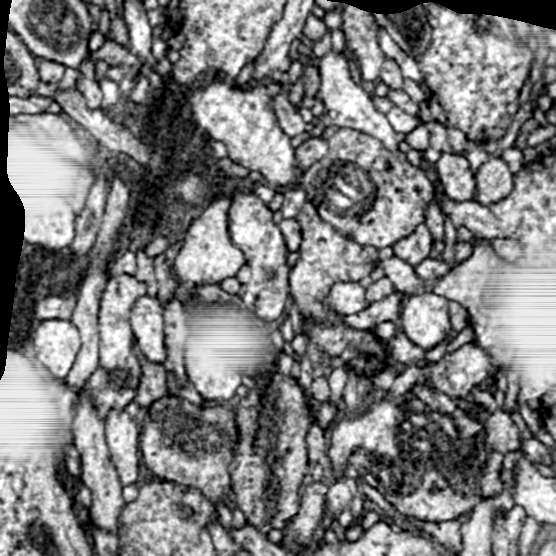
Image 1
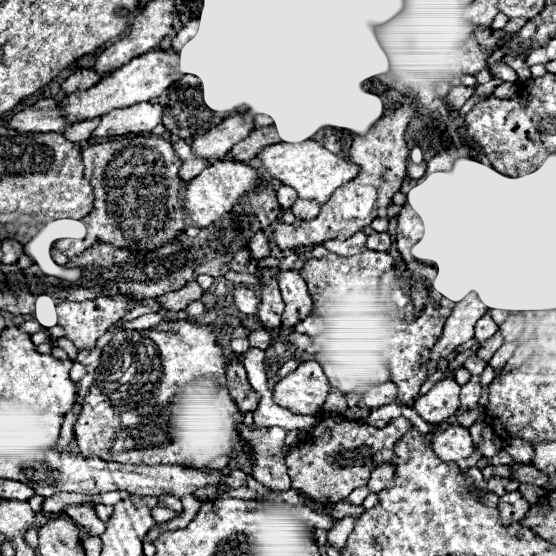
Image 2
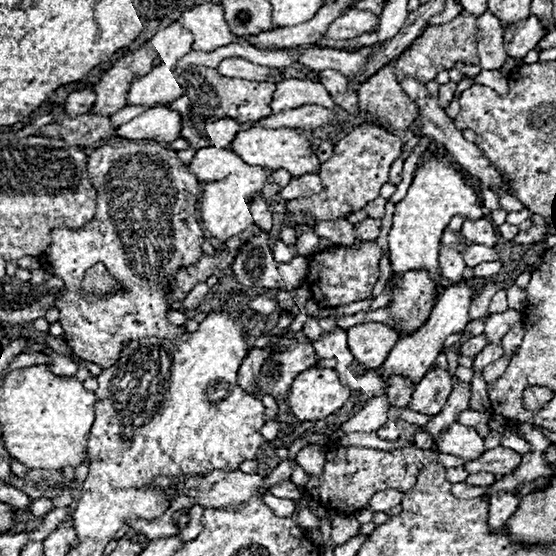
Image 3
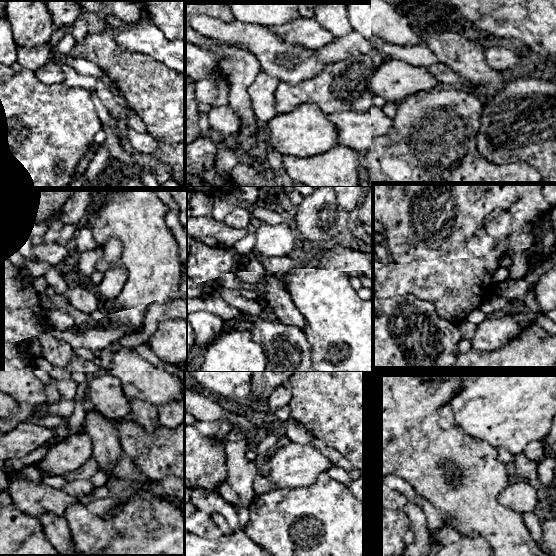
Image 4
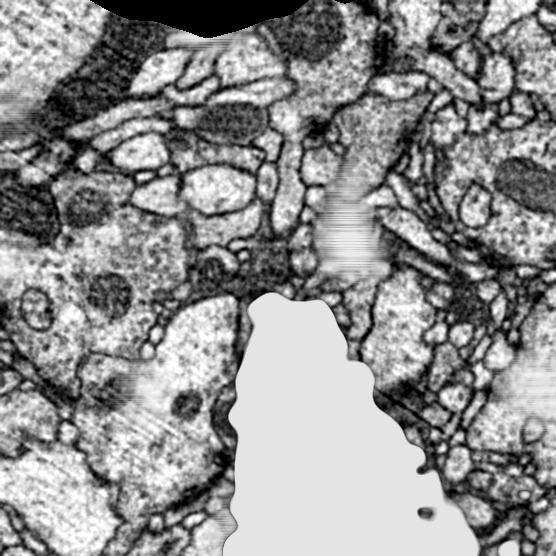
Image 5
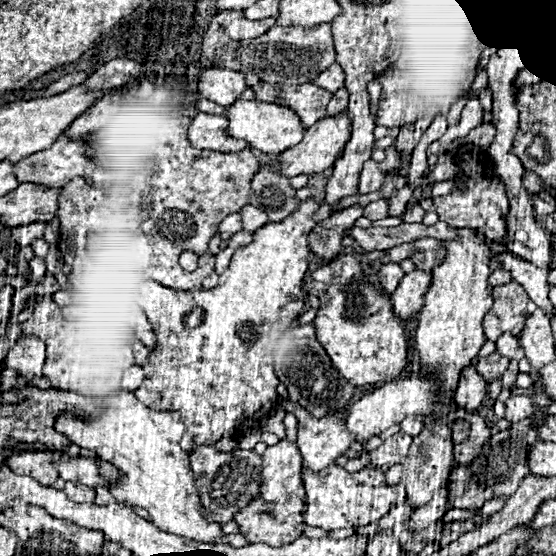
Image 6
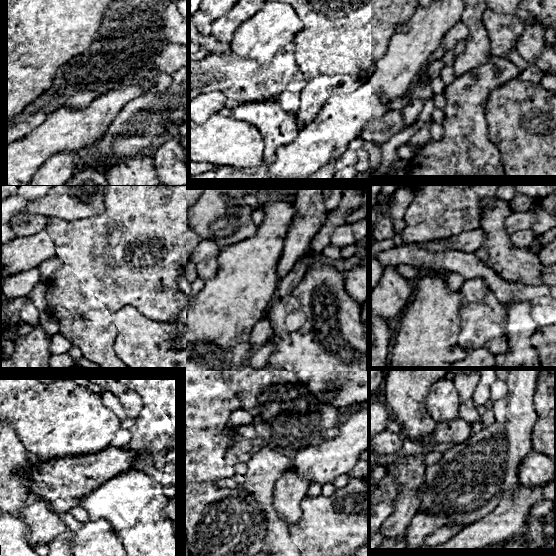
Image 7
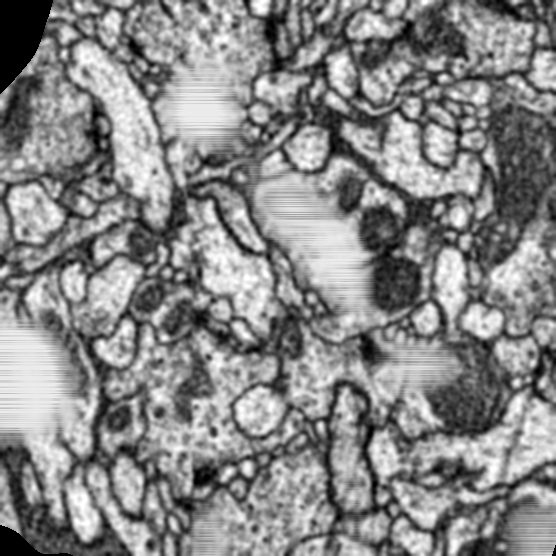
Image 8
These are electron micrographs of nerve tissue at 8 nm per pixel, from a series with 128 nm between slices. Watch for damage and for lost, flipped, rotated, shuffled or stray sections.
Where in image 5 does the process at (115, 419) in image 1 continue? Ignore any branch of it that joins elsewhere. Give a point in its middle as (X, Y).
(149, 152)

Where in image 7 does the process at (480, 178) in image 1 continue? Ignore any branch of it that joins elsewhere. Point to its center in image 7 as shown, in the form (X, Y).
(538, 469)

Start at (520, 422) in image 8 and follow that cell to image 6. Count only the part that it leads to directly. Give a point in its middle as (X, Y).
(145, 445)

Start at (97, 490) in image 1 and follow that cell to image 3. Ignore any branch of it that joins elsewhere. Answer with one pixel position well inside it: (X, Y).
(162, 86)

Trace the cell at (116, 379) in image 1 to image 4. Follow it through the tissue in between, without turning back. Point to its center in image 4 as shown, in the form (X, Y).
(345, 86)

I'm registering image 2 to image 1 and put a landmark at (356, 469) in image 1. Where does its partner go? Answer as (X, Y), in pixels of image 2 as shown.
(133, 357)

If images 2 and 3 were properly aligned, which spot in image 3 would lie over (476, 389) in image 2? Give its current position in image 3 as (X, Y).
(469, 378)

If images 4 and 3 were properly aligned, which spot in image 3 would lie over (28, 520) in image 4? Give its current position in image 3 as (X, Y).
(523, 511)

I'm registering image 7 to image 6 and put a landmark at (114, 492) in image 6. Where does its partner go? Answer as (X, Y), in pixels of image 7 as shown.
(95, 552)

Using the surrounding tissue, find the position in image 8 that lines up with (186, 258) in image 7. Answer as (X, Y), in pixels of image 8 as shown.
(202, 325)

